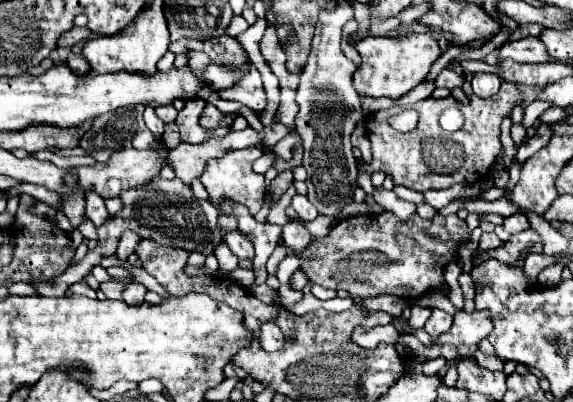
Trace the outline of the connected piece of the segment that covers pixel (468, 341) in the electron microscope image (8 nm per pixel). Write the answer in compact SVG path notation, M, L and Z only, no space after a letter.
M488 309L484 311L458 311L454 315L454 323L448 333L440 335L436 339L438 345L450 343L450 345L478 345L484 337L492 333L492 315Z

